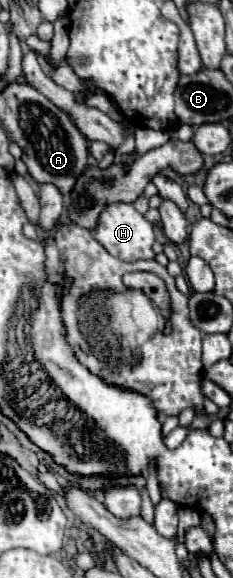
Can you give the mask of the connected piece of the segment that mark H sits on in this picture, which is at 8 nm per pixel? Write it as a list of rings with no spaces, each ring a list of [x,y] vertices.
[[[112,204],[102,212],[94,238],[120,260],[154,258],[154,226],[132,204]]]

